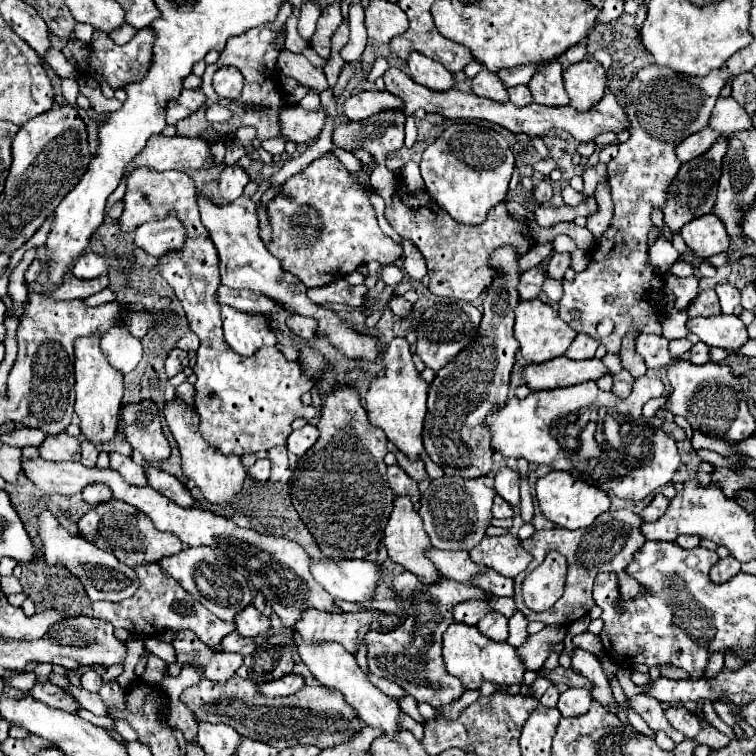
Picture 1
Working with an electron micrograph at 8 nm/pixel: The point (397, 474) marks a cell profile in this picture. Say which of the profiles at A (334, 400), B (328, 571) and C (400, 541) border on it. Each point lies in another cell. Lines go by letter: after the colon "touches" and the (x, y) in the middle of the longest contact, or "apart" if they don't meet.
A: touches (387, 482)
B: apart
C: touches (407, 496)

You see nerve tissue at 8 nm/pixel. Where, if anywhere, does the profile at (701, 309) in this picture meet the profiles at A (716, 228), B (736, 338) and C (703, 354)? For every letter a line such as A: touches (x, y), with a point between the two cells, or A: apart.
A: apart
B: touches (704, 316)
C: apart

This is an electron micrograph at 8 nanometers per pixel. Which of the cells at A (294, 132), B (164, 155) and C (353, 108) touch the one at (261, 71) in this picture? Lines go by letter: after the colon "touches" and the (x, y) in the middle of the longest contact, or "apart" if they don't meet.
A: touches (281, 123)
B: touches (189, 135)
C: apart

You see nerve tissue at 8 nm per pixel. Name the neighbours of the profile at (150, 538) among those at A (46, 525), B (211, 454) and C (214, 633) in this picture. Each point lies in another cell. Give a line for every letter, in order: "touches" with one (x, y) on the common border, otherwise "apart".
A: touches (105, 550)
B: apart
C: touches (145, 562)

